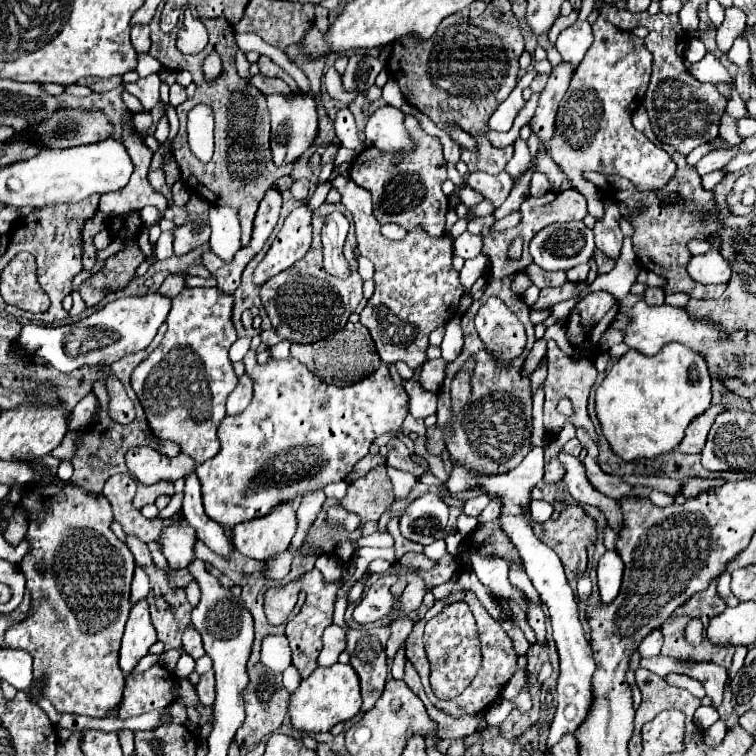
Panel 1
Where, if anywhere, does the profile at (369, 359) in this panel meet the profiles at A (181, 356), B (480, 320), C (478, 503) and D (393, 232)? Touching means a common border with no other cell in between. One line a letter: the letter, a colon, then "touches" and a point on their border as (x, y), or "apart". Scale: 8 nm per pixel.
A: apart
B: apart
C: apart
D: apart

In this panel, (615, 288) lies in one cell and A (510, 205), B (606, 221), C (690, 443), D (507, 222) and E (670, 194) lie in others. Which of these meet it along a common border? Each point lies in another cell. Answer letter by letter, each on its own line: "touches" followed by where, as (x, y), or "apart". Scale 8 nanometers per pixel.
A: apart
B: touches (620, 249)
C: apart
D: apart
E: touches (635, 254)

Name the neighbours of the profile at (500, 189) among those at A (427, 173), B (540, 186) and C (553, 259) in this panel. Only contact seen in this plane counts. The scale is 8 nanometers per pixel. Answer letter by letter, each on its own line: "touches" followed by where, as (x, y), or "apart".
A: apart
B: apart
C: apart

